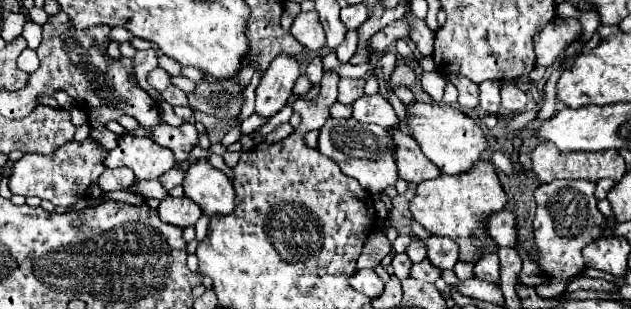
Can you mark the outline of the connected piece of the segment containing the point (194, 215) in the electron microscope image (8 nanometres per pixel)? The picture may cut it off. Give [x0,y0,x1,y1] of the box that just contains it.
[159,198,201,228]

